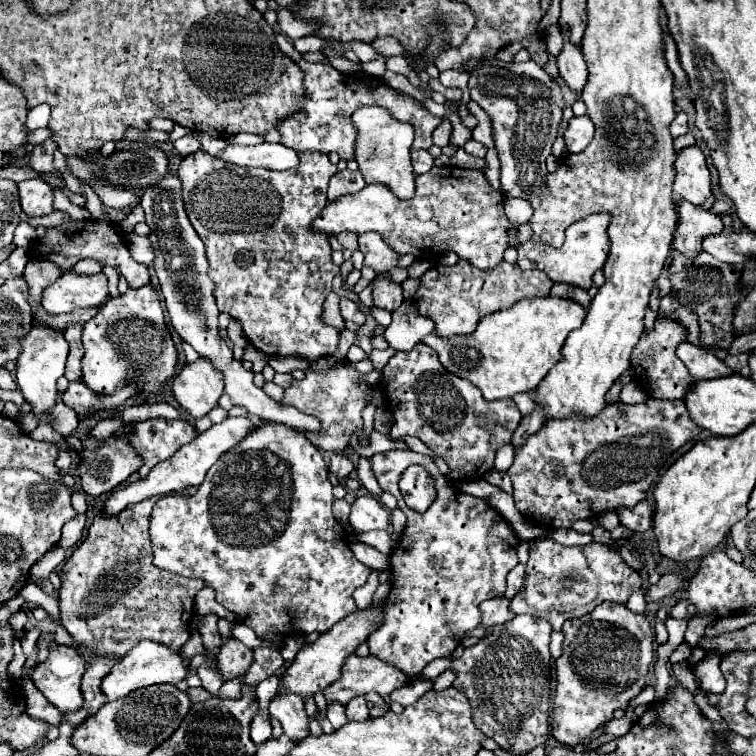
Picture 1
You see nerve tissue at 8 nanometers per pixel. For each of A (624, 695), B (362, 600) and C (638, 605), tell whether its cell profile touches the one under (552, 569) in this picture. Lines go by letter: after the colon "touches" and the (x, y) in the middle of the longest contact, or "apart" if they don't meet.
A: touches (591, 611)
B: apart
C: touches (631, 594)

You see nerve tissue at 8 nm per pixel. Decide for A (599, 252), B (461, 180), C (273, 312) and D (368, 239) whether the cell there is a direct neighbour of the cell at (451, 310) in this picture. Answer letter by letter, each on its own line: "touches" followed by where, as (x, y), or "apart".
A: touches (534, 269)
B: touches (478, 267)
C: apart
D: apart

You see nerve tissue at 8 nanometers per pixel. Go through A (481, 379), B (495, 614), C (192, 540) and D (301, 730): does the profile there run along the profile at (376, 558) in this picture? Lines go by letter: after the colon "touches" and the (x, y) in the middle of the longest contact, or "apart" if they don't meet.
A: apart
B: apart
C: touches (358, 559)
D: apart

